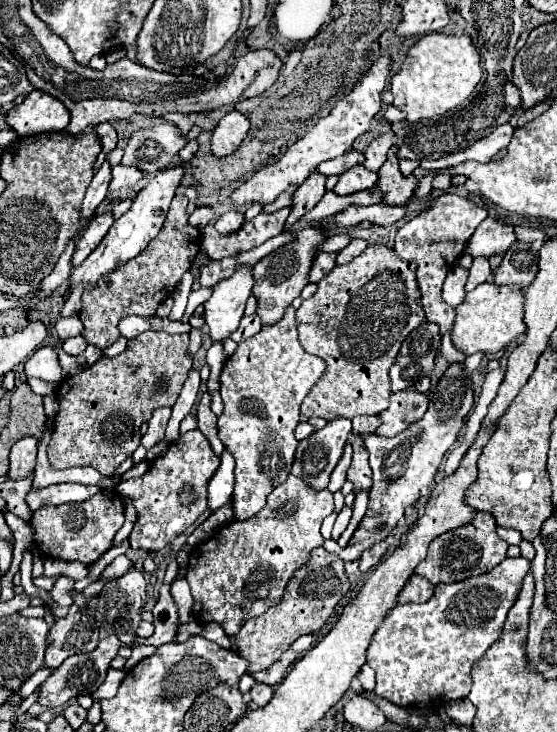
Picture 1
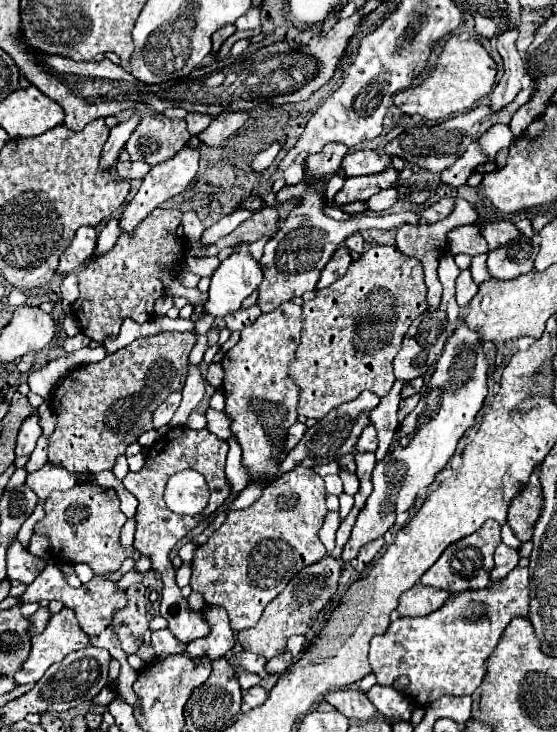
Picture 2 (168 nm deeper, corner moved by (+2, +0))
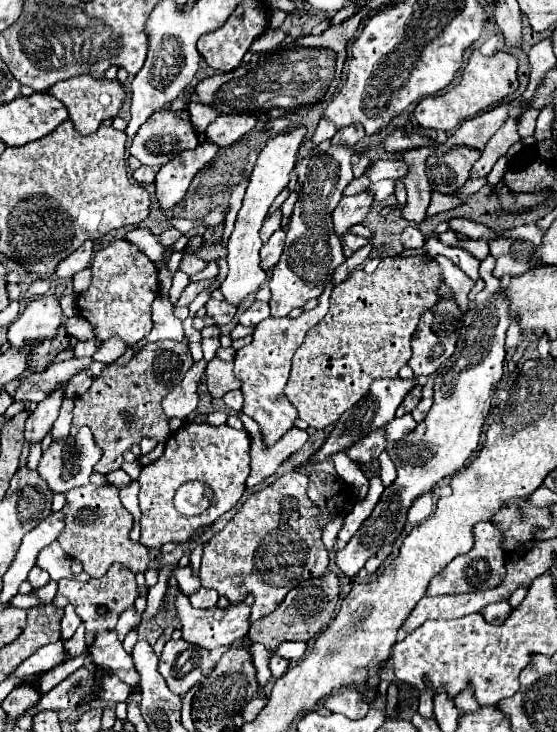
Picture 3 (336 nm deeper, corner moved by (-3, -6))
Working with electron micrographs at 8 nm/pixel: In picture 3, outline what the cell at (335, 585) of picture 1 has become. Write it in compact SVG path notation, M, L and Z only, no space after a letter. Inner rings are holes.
M327 573L315 579L307 579L299 587L289 591L289 595L279 603L279 607L271 615L255 621L247 637L253 643L263 643L271 651L275 651L283 641L309 641L317 637L329 625L337 599L339 599L339 575L337 573Z

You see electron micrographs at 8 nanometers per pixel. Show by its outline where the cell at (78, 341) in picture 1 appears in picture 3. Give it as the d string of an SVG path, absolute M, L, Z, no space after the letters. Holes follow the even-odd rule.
M93 339L93 341L85 341L85 343L77 343L75 347L73 347L73 355L75 357L91 357L95 351L97 351L97 347L101 345L101 341L99 339Z

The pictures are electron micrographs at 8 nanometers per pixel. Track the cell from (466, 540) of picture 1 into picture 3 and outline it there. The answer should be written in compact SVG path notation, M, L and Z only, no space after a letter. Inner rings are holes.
M481 521L473 527L475 545L469 553L453 559L437 577L431 579L427 595L447 595L447 593L471 593L479 589L493 589L505 579L505 555L501 555L501 531L489 521Z

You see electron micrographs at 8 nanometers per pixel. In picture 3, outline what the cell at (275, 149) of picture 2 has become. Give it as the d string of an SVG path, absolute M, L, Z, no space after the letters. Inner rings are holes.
M301 127L301 129L295 129L291 133L283 133L283 135L269 139L267 145L263 147L263 151L259 153L259 159L253 167L253 173L251 173L249 185L247 185L247 193L243 199L243 207L237 213L235 229L233 229L229 243L227 243L229 275L219 287L225 301L235 305L235 307L241 307L245 297L249 297L251 293L257 293L259 287L267 279L267 273L261 269L261 259L259 259L259 251L263 247L263 241L259 239L259 229L261 229L263 219L267 217L267 209L271 207L275 197L287 187L287 183L291 179L291 171L293 171L295 159L297 159L297 149L299 149L303 137L305 137L305 129Z

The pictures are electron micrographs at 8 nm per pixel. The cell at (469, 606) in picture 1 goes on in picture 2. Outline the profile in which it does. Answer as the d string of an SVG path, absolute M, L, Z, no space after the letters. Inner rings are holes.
M516 567L508 573L504 581L492 583L488 589L478 591L464 591L456 593L448 599L448 605L440 607L440 611L430 613L428 617L400 617L390 623L388 631L380 637L374 637L370 643L370 665L380 685L394 685L394 679L408 677L410 685L404 689L404 695L412 697L420 705L428 705L442 695L472 695L484 675L486 675L486 661L494 653L504 629L514 617L530 619L530 579L526 567Z

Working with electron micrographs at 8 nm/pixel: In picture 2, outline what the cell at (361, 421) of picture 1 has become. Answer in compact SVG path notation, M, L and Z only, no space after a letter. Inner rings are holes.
M396 381L390 389L390 393L380 401L380 405L372 411L372 425L376 425L378 429L378 449L376 449L376 459L382 461L388 453L388 447L392 443L394 431L398 427L396 421L396 411L398 411L398 403L400 403L400 391L406 383L404 381Z

